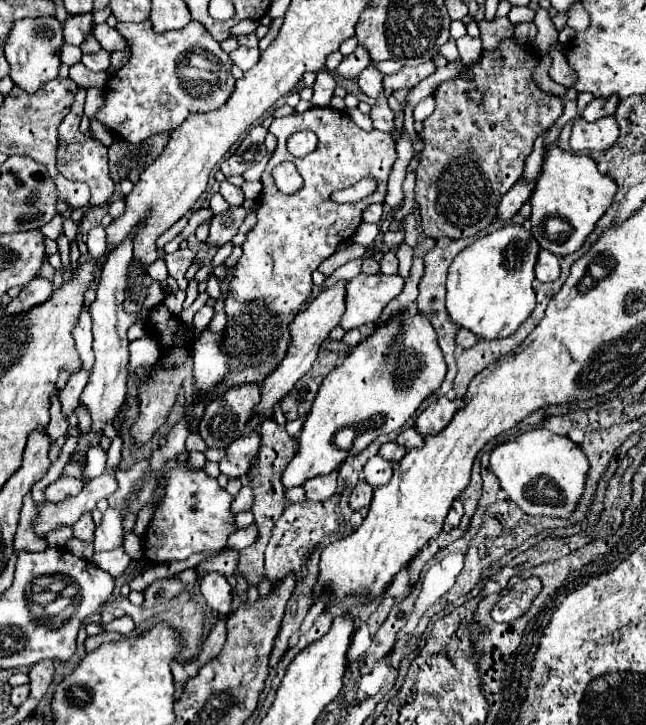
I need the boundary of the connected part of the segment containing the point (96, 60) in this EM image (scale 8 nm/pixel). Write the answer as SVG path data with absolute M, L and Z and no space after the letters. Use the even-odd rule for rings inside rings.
M100 49L96 53L90 55L82 55L82 63L90 69L90 71L106 71L110 65L110 51Z

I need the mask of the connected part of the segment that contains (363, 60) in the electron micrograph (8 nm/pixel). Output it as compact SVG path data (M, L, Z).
M358 47L352 55L344 57L344 61L338 65L336 73L346 77L346 79L356 79L370 65L372 65L370 53L366 53L366 49L362 49L362 47Z

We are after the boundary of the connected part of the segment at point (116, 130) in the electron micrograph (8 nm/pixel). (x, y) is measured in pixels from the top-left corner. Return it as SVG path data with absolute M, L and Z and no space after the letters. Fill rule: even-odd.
M144 21L144 35L136 35L130 39L132 43L132 57L128 65L116 71L110 81L106 83L106 101L98 109L96 119L106 125L106 129L120 141L138 145L152 135L158 133L172 133L180 123L186 121L192 113L210 113L226 103L230 93L234 91L234 77L232 77L232 61L220 49L220 43L198 23L190 21L184 29L168 31L156 35L152 31L150 21Z

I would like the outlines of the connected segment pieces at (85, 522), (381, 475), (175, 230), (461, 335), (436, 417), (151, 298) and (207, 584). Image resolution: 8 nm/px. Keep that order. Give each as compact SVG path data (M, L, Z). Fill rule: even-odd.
M84 513L74 525L74 537L82 539L82 541L92 541L94 537L94 521L92 521L92 513Z
M374 455L368 459L368 463L364 465L364 475L366 475L366 481L374 487L380 487L380 485L386 485L390 481L394 473L394 463L380 457L380 455Z
M184 216L177 223L175 223L170 229L165 231L156 241L158 248L164 248L164 246L178 236L188 224L188 219Z
M460 329L458 335L456 335L456 339L458 339L458 345L462 349L466 349L466 347L472 347L478 341L478 335L476 333L470 333L468 329Z
M440 397L438 401L432 401L422 413L420 417L416 419L416 427L418 431L426 437L426 435L434 435L434 433L440 433L448 423L450 419L454 417L454 413L458 411L458 403L448 399L448 397Z
M152 282L148 287L145 300L142 304L143 309L150 309L159 304L164 299L164 293L159 282Z
M208 573L200 579L200 591L208 603L208 607L224 617L230 615L232 609L232 587L226 577L220 573Z

